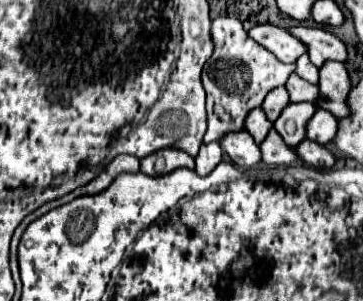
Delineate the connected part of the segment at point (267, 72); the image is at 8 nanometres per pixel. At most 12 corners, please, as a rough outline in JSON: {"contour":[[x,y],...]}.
{"contour":[[234,16],[212,22],[204,64],[208,130],[220,142],[294,64]]}

